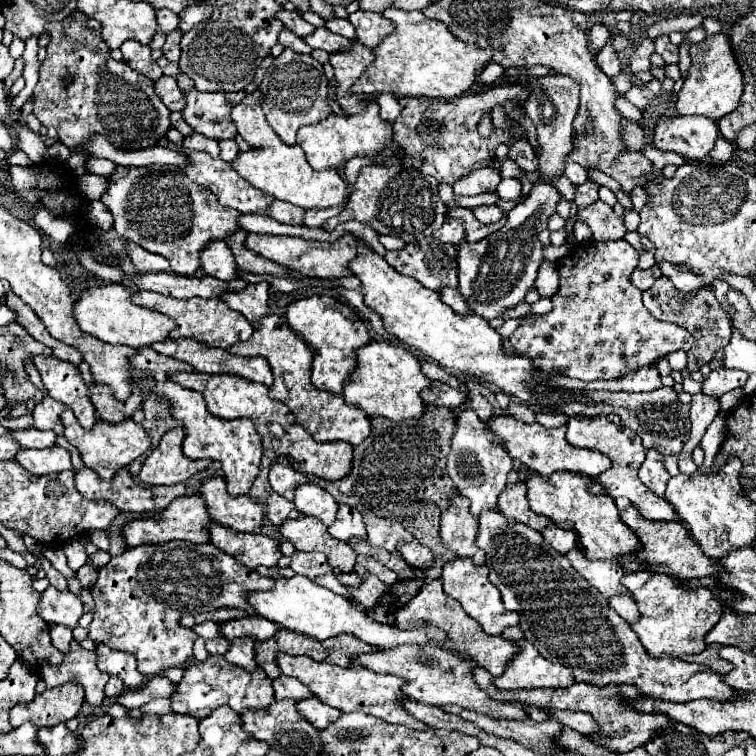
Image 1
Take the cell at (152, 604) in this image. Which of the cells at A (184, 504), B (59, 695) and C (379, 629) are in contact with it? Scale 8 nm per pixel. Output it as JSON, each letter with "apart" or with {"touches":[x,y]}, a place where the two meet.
{"A":{"touches":[169,540]},"B":"apart","C":{"touches":[254,591]}}

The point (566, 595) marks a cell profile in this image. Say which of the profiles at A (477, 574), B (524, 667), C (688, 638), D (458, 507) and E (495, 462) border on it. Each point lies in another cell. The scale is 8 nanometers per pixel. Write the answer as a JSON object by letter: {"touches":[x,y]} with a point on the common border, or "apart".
{"A":{"touches":[500,595]},"B":{"touches":[549,660]},"C":{"touches":[646,649]},"D":{"touches":[477,543]},"E":{"touches":[484,510]}}

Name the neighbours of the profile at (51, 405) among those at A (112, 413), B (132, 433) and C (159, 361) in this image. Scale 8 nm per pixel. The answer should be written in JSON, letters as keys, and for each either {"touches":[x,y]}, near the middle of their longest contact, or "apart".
{"A":"apart","B":{"touches":[61,420]},"C":"apart"}

